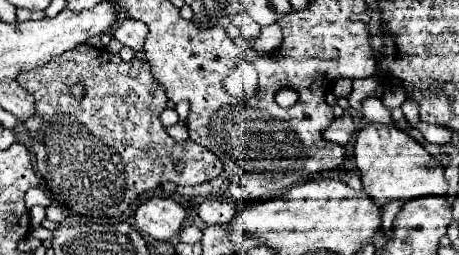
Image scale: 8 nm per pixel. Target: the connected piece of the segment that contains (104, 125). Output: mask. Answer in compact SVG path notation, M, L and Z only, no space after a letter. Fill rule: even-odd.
M81 44L57 58L51 58L37 70L21 72L17 82L21 88L33 94L37 106L37 114L25 120L33 142L37 170L53 204L71 214L71 224L89 224L95 218L119 218L137 196L161 186L163 182L197 186L221 174L221 160L211 150L205 150L195 142L177 144L171 136L167 136L159 120L161 112L167 108L167 96L163 88L153 82L149 62L137 58L123 62L119 54ZM75 84L85 88L81 98L71 94ZM179 158L185 160L185 166L181 172L175 172L175 160Z

